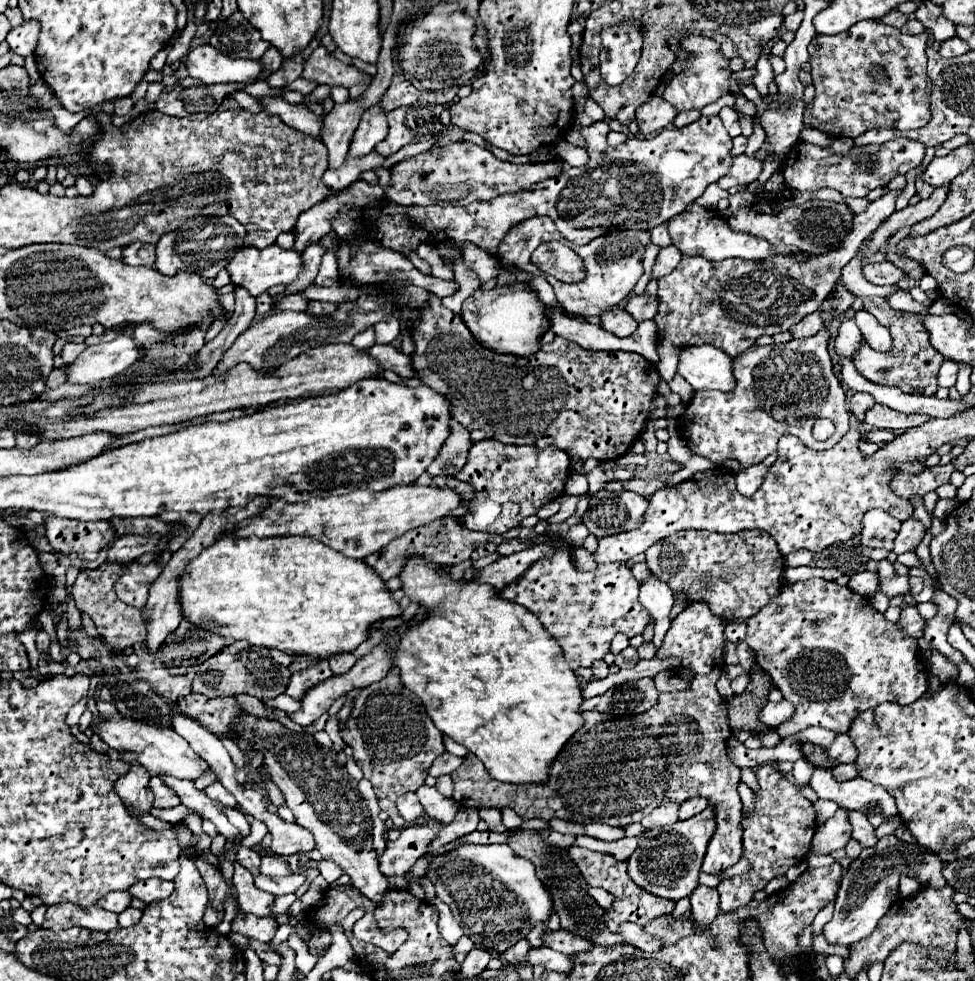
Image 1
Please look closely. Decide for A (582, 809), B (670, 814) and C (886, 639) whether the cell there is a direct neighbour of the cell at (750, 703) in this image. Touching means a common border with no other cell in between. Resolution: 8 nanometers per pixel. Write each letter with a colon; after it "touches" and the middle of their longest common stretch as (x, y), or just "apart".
A: touches (727, 719)
B: apart
C: touches (765, 672)

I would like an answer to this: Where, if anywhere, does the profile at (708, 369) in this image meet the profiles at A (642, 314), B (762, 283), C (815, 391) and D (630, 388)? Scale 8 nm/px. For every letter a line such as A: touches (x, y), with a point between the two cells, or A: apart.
A: apart
B: touches (701, 345)
C: touches (722, 390)
D: apart

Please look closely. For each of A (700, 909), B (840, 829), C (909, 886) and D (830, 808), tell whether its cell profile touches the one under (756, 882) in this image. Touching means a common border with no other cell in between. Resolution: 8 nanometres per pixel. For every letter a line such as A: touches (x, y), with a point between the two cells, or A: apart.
A: touches (719, 899)
B: touches (812, 837)
C: apart
D: touches (814, 813)

